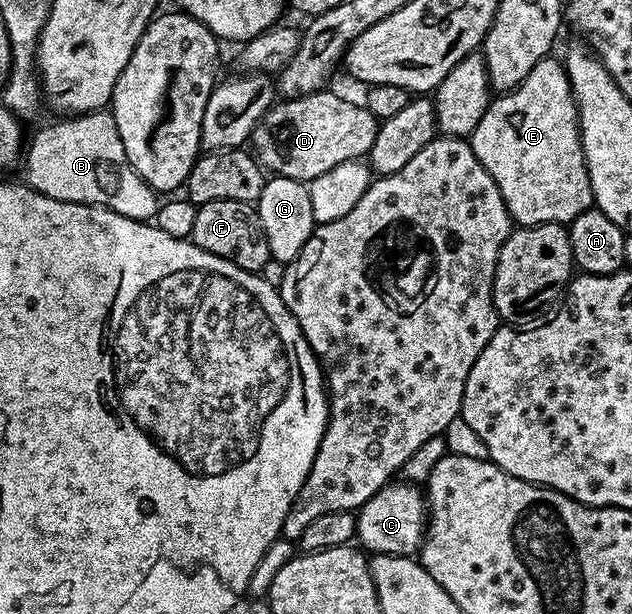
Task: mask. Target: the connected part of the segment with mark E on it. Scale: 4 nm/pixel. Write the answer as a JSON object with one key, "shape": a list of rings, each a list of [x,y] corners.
{"shape":[[[551,55],[540,59],[517,89],[495,96],[484,111],[484,119],[476,123],[468,138],[476,159],[480,159],[484,171],[488,171],[496,187],[500,187],[511,222],[518,227],[544,223],[566,225],[594,205],[592,183],[588,179],[582,150],[582,132],[578,130],[578,108],[565,64],[559,58],[557,61],[556,57]]]}

